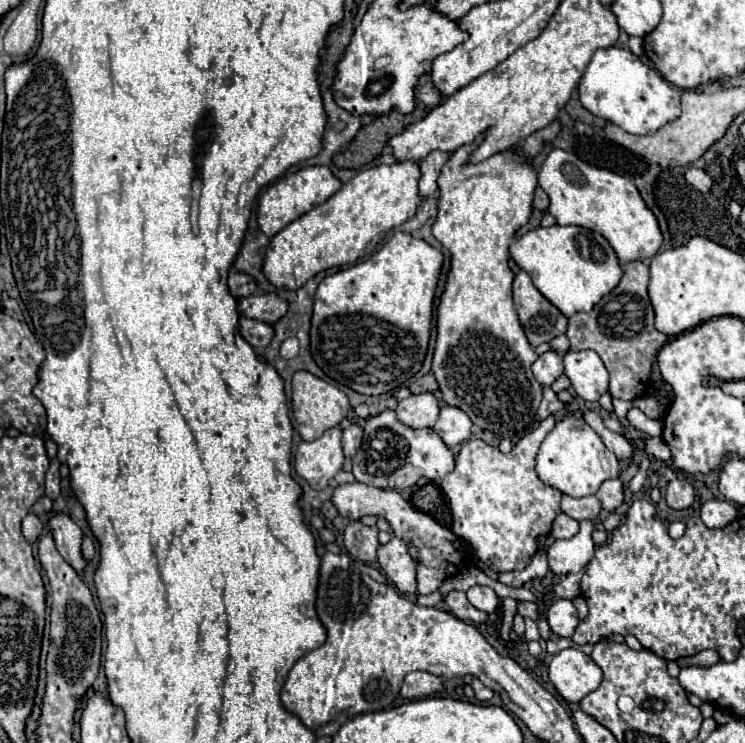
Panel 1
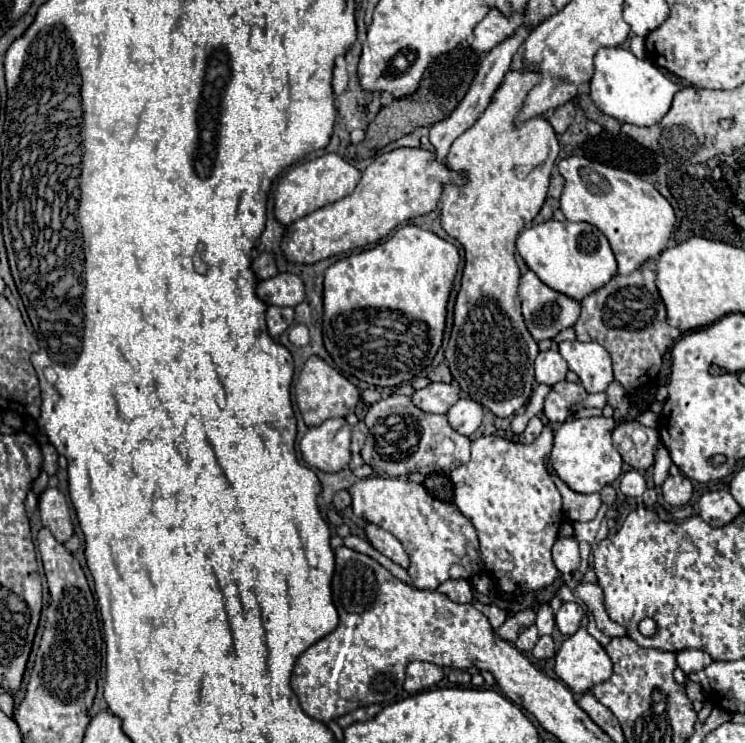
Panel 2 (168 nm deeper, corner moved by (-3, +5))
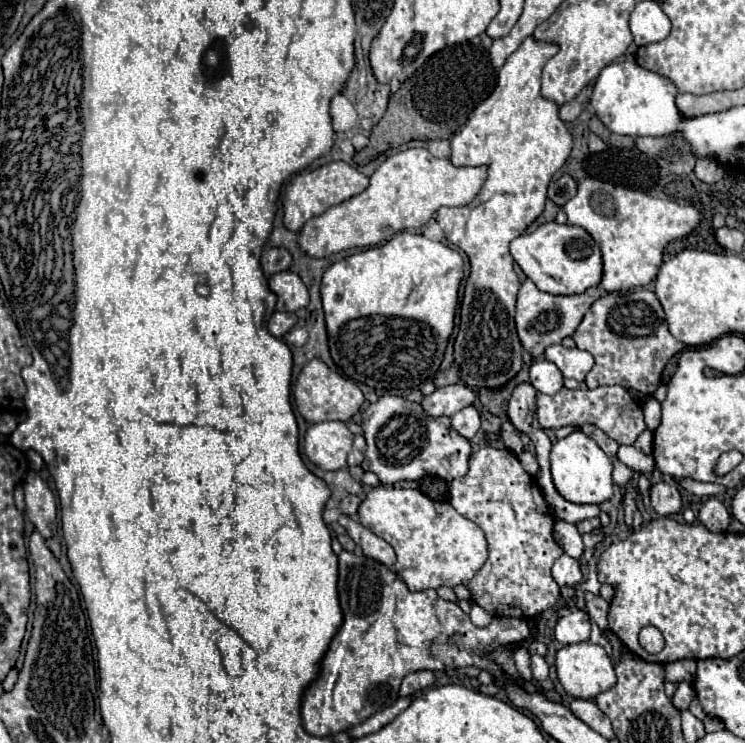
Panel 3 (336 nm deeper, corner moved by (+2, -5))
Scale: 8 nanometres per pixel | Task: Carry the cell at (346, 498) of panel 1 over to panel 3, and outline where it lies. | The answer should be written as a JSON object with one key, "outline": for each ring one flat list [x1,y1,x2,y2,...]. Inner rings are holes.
{"outline":[[372,487,366,497,362,499,358,507,358,519,360,523,370,529,374,535,388,541,396,551,396,565,394,571,400,575,400,579,406,583,410,591,424,591,424,589,438,589,442,585,456,587,456,585,468,585,468,581,480,571,488,557,486,539,482,529,462,517,450,503,438,503,422,495,418,489,394,489,394,487]]}

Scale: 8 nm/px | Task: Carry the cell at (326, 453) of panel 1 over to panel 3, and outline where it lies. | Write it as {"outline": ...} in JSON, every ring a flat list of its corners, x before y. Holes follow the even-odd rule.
{"outline":[[324,421,310,425,304,435,304,455,324,471,346,467,346,455,352,449,352,433,342,421]]}

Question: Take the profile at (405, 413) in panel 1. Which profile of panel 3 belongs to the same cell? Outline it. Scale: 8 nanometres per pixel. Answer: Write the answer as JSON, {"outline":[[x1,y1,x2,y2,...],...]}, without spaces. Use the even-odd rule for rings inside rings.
{"outline":[[448,385,422,399,422,409,430,417,452,417,456,411,474,403,474,393,466,385]]}

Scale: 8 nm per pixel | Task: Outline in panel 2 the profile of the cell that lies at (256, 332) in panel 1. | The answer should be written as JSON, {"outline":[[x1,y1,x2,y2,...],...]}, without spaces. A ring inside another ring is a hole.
{"outline":[[269,307,267,309,267,327,271,337,279,337,293,323,293,307]]}

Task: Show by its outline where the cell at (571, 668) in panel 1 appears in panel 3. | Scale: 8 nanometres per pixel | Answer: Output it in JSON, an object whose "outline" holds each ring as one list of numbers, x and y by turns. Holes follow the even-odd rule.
{"outline":[[590,641,584,643,574,643,574,645,564,645,556,653,556,673,558,681,562,683,566,695,574,699,594,699,598,693,608,691,616,683,614,667,610,657,600,645,594,645]]}

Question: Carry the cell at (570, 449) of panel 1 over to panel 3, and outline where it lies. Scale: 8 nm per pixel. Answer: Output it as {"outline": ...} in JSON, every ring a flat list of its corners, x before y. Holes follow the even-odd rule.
{"outline":[[574,431,564,439,558,439,552,445,550,453,550,463,552,463,552,481,558,489,558,493,572,501,572,503,596,503,600,505,602,501,612,497,612,461,608,455,596,445,594,439,584,435,582,431]]}

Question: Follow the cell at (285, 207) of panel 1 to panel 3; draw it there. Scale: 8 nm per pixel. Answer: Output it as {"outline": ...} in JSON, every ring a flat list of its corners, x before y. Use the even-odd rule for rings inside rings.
{"outline":[[344,161,326,163,314,171,302,171,292,177,292,181,286,185,286,191,284,191,284,199,282,199,284,227,290,231,300,231,310,217,322,215,326,209,362,193,366,187,368,187,368,177,364,177]]}

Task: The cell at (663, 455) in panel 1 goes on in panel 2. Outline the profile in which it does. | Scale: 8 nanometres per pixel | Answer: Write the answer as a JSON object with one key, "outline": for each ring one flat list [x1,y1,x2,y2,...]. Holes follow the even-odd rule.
{"outline":[[627,421,613,431,613,441,623,461,633,469,643,473,653,465,653,451,659,445,655,429,649,429,635,421]]}

